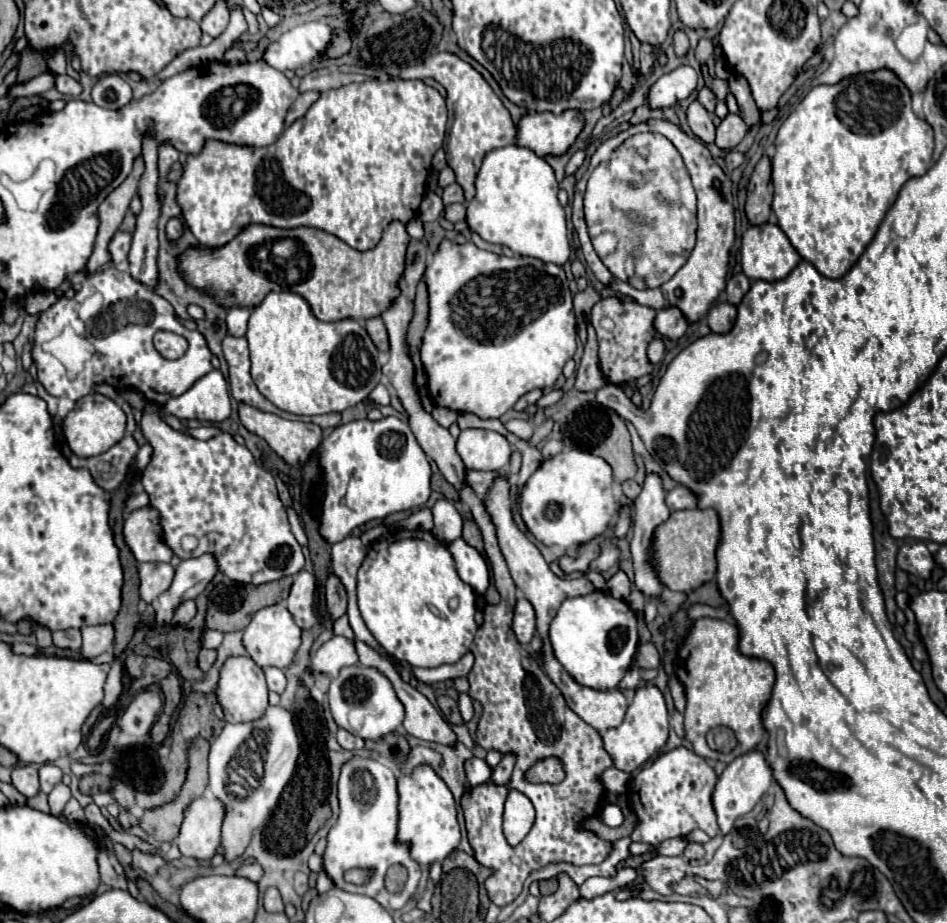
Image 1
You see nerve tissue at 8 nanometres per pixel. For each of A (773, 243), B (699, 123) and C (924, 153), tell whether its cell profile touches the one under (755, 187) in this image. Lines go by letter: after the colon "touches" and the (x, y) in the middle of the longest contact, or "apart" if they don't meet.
A: touches (759, 224)
B: apart
C: touches (771, 185)

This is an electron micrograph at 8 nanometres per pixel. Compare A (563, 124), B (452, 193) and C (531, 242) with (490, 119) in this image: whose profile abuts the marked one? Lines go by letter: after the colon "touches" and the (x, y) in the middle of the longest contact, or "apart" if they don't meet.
A: touches (517, 134)
B: touches (462, 190)
C: touches (480, 167)

